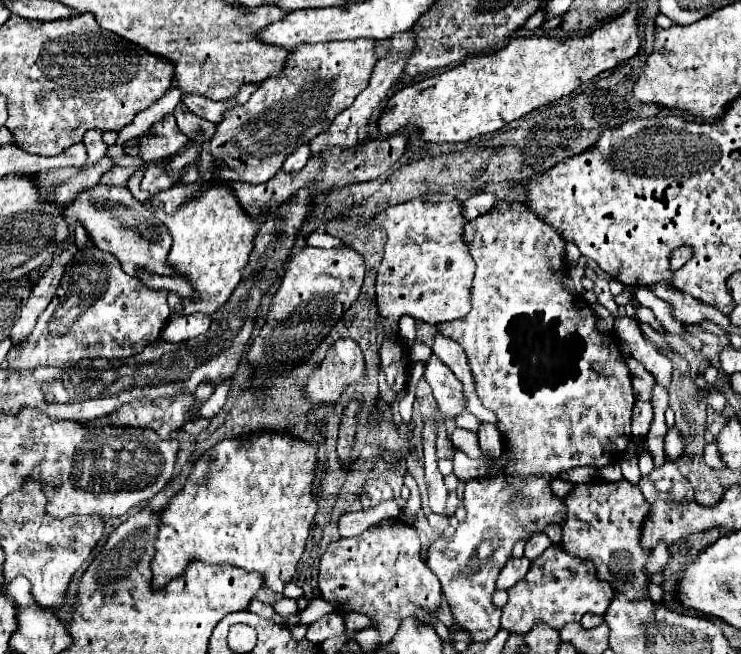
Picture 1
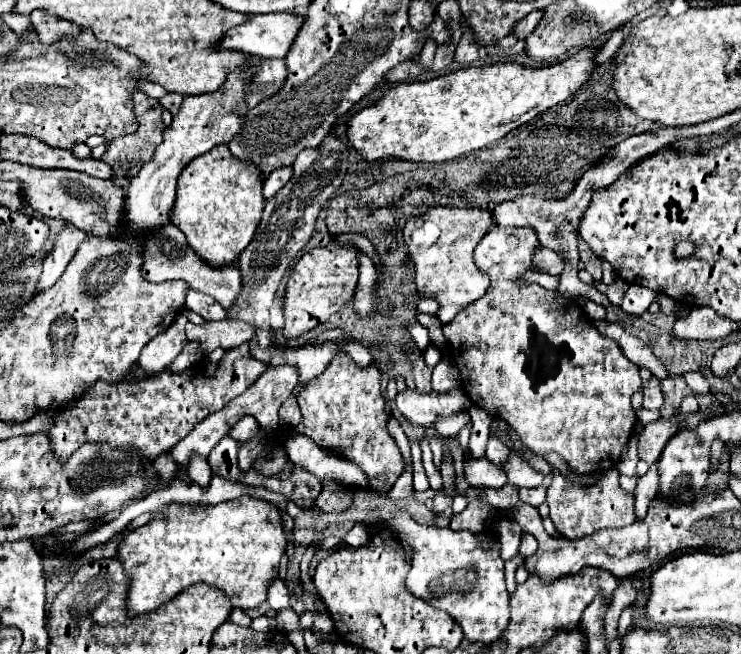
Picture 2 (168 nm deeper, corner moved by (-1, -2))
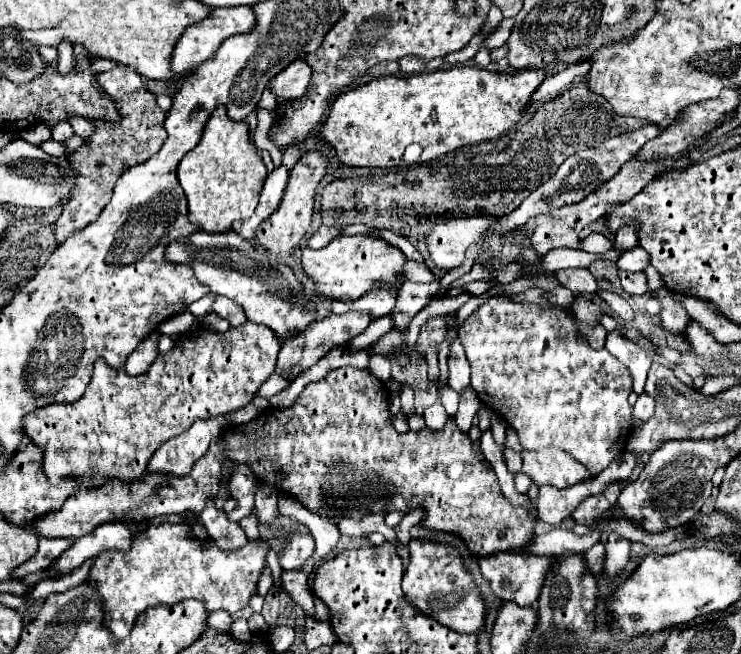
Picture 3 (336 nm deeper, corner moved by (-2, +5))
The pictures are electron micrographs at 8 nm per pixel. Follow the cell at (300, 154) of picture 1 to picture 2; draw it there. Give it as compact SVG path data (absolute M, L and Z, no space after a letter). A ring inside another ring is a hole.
M285 166L281 170L273 170L273 174L269 174L269 178L263 184L263 196L271 198L283 184L289 182L291 174L293 174L293 166Z

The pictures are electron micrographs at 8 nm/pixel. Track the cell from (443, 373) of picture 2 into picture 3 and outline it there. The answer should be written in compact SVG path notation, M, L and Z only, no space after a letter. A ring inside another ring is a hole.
M450 387L442 389L442 393L440 393L440 403L444 405L446 415L448 415L448 417L454 417L456 411L458 411L458 393L452 391Z

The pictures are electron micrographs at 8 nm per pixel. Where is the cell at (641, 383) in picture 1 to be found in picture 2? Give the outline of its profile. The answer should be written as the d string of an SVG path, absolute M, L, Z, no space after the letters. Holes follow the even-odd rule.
M651 374L651 378L641 386L641 392L643 392L643 408L661 410L665 398L663 398L663 390L661 390L661 380L657 376Z

